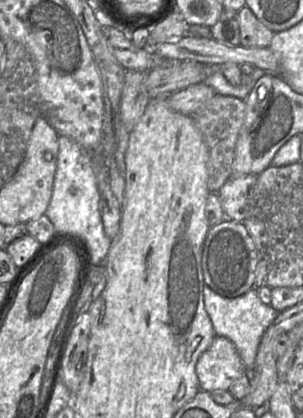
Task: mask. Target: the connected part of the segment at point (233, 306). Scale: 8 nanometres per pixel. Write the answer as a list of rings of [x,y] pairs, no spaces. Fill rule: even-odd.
[[[207,285],[203,287],[205,310],[210,317],[216,335],[226,337],[234,344],[245,368],[255,367],[255,359],[261,339],[278,316],[278,311],[270,304],[264,304],[260,300],[257,291],[258,288],[253,287],[241,296],[227,298],[220,296]]]

